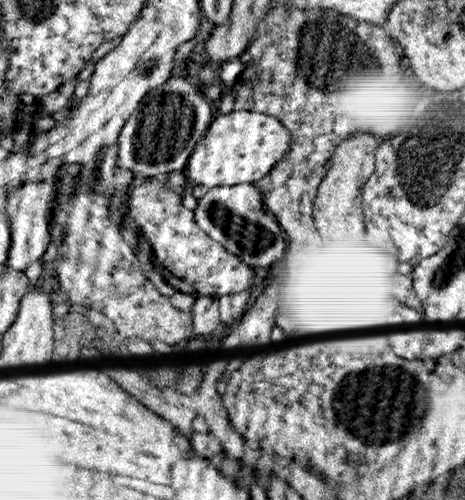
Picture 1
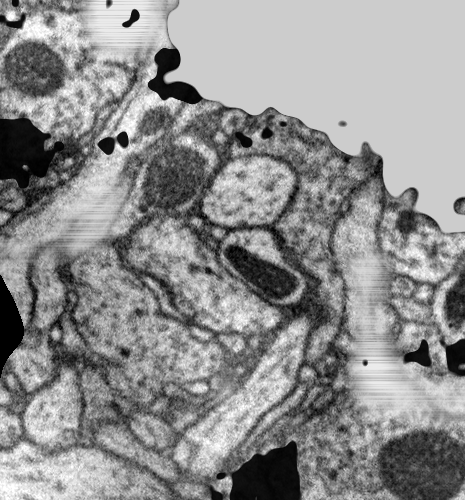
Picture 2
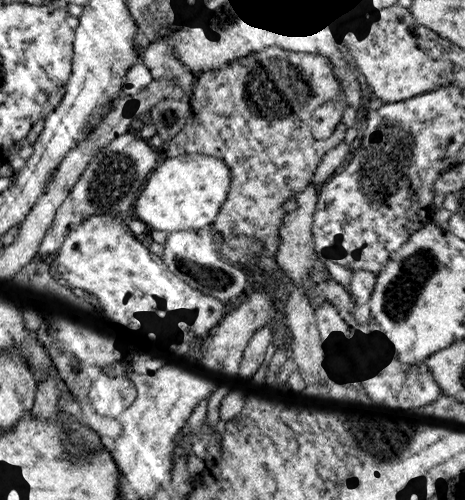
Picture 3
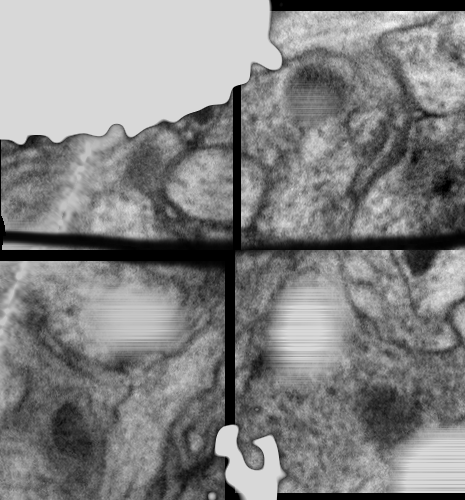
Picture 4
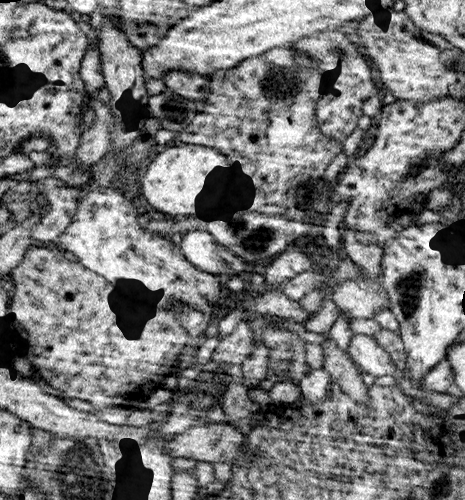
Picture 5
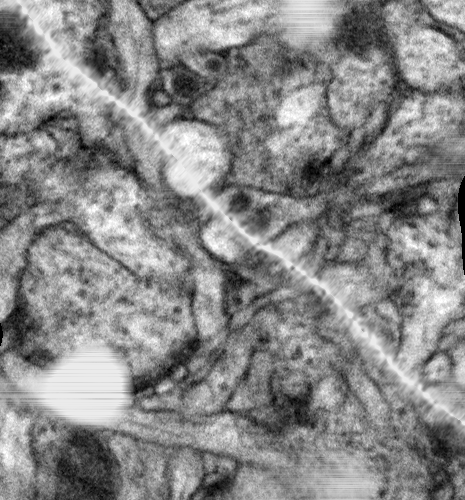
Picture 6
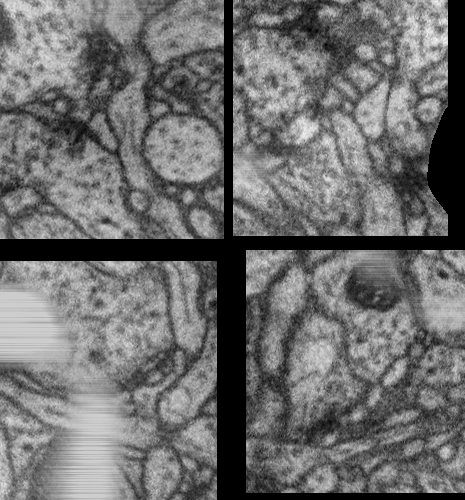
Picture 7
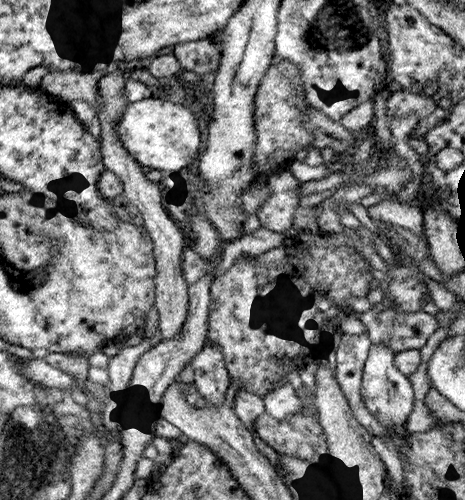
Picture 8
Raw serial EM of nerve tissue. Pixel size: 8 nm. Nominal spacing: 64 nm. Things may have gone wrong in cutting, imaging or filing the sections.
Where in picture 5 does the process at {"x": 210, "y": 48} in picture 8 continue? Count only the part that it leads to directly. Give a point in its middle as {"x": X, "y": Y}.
{"x": 188, "y": 85}

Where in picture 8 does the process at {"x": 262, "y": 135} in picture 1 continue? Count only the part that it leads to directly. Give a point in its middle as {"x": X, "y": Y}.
{"x": 156, "y": 133}

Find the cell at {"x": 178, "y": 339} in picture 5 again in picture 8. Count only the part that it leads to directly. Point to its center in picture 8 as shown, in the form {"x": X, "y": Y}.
{"x": 39, "y": 281}

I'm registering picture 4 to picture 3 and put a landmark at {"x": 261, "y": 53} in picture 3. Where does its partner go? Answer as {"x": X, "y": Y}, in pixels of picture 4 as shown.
{"x": 303, "y": 53}

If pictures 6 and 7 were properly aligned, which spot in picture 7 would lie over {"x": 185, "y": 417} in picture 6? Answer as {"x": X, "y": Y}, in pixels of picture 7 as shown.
{"x": 162, "y": 421}

